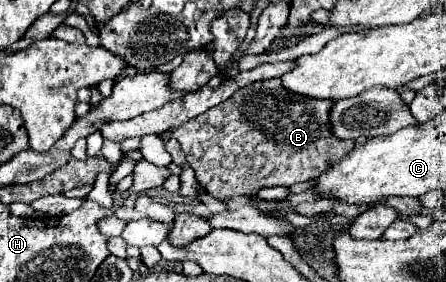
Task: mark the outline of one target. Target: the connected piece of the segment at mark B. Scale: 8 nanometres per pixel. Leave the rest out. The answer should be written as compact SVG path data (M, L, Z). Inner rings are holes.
M267 79L237 89L231 99L207 109L203 115L197 115L195 119L189 119L171 131L181 143L187 163L195 169L197 181L205 185L213 197L225 201L235 195L257 195L265 187L291 187L295 183L317 179L323 171L345 159L353 151L355 141L341 141L331 135L331 129L327 127L327 109L331 109L331 103L287 95L279 79Z

